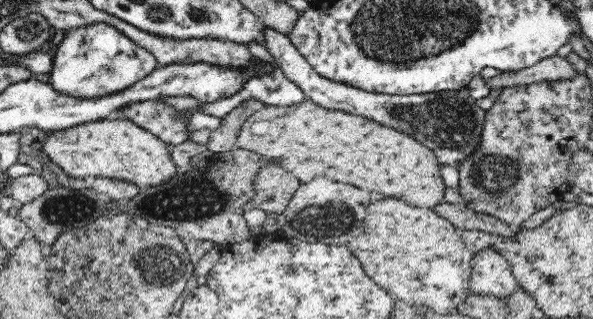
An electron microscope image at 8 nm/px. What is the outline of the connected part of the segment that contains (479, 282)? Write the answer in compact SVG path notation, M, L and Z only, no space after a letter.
M488 248L473 254L469 293L506 301L518 287L511 266L500 253Z

